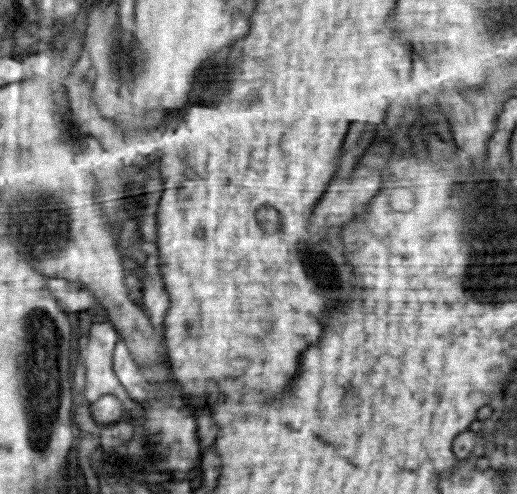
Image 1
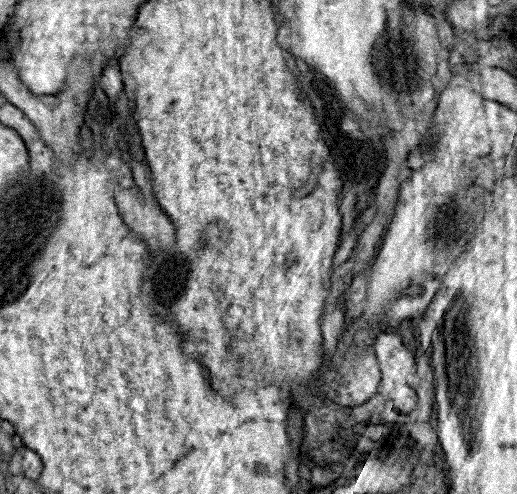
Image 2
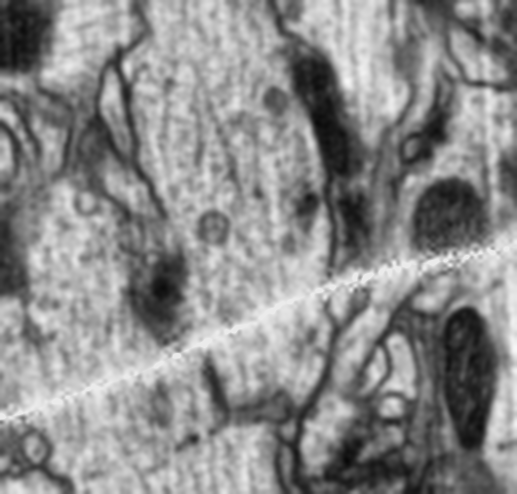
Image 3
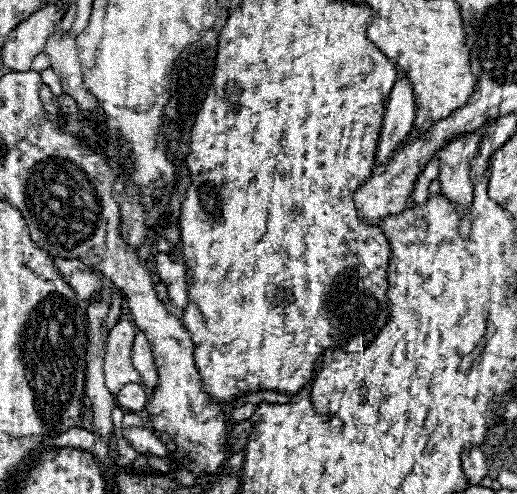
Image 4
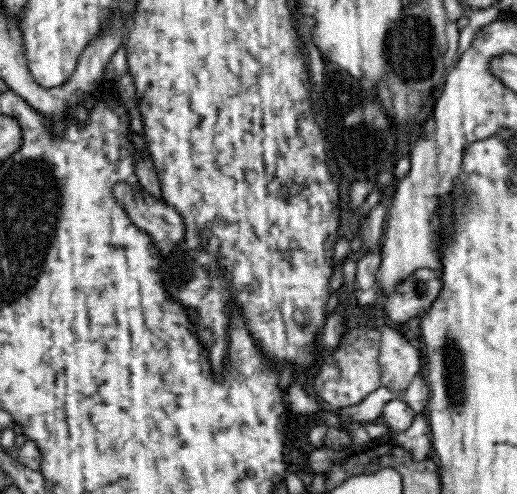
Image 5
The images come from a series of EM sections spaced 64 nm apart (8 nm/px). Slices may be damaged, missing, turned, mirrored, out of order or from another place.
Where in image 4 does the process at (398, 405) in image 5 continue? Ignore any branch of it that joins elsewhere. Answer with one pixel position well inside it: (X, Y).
(132, 397)

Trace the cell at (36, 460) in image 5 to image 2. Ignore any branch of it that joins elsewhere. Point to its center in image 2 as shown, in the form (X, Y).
(34, 467)

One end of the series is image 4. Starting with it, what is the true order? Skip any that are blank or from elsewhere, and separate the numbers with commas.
4, 3, 1, 2, 5

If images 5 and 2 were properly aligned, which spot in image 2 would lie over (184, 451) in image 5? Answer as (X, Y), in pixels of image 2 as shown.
(192, 456)

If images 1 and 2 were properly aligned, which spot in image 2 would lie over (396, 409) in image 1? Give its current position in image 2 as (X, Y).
(105, 424)

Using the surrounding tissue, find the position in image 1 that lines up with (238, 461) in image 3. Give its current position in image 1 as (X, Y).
(266, 461)

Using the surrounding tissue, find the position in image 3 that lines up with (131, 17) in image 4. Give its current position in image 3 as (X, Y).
(367, 24)

